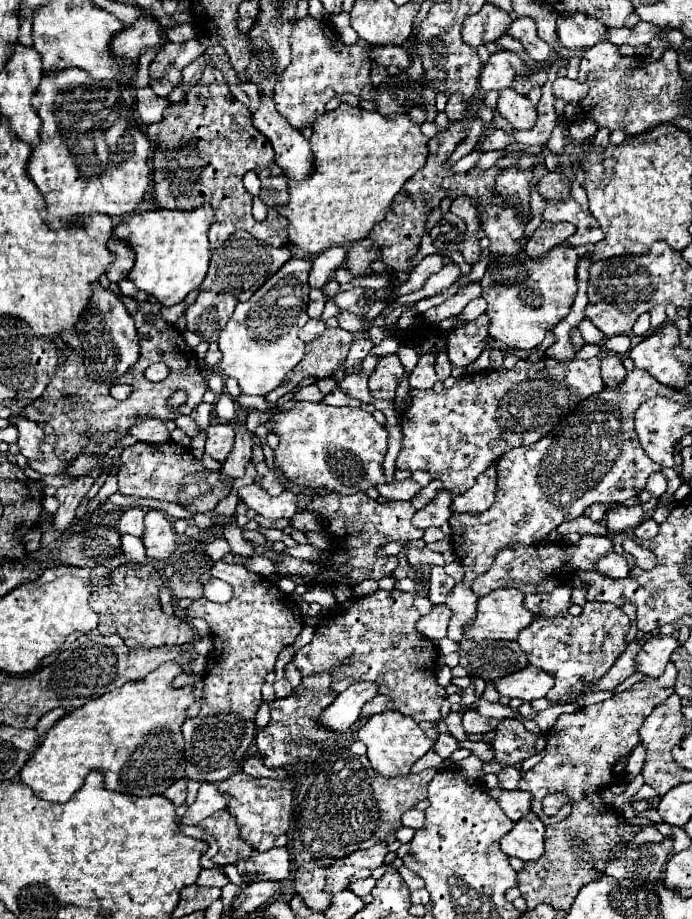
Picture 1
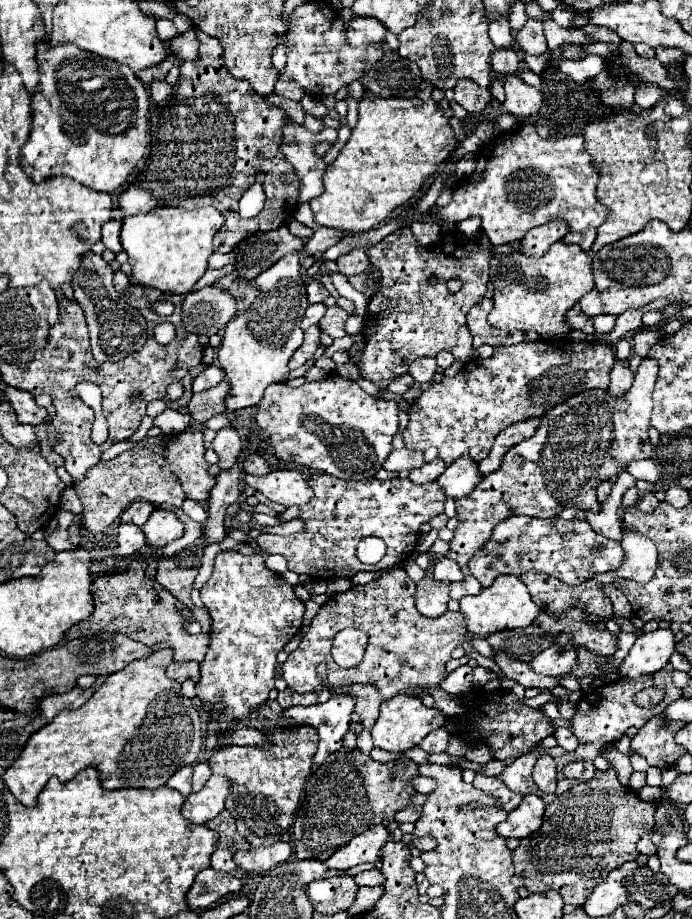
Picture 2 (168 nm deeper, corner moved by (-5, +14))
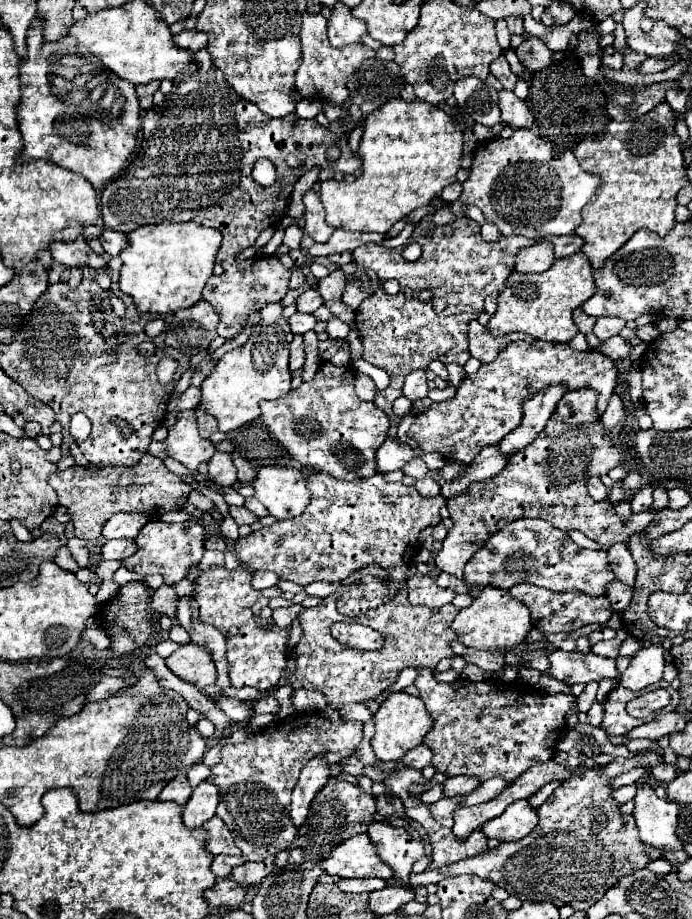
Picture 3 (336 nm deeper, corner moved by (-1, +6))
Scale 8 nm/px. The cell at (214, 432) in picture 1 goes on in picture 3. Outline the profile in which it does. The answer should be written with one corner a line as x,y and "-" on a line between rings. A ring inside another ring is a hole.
215,452
209,464
209,478
219,486
233,486
237,482
237,472
231,462
231,454

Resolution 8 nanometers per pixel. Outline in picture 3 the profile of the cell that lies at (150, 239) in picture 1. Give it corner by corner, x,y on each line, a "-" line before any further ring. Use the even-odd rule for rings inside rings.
195,222
159,224
137,228
129,232
131,246
119,258
123,260
119,272
119,290
133,298
139,312
175,312
191,308
201,300
201,292
213,274
215,258
221,246
221,232

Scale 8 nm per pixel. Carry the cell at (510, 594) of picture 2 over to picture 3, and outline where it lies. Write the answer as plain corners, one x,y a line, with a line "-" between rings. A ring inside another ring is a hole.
485,588
469,608
463,608
455,616
451,628
457,632
459,642
465,646
479,650
505,650
525,640
527,632
531,630
531,620
527,608
509,596
509,592
503,592
501,588

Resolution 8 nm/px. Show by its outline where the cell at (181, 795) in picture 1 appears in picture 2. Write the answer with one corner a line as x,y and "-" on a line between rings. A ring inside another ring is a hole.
185,766
179,772
175,772
175,776
171,776
167,786
179,790
183,796
189,796
191,794
191,776
193,776
193,768

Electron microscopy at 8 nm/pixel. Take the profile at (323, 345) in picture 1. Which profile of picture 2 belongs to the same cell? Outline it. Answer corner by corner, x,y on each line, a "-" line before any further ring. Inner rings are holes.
311,326
309,330
305,330
305,340
303,344
297,348
297,352
291,356
289,360
289,368
295,370
299,366
303,366
307,360
313,358
313,354
317,352
317,348
321,346
319,344
319,338
321,338
321,328
319,326

